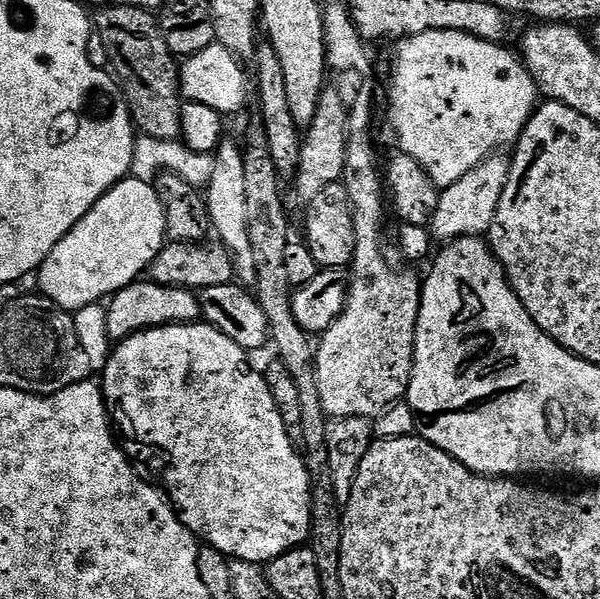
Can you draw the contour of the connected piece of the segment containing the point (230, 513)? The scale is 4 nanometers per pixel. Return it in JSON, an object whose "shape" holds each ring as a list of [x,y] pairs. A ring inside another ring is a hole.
{"shape":[[[197,320],[197,321],[194,321],[194,322],[178,322],[178,323],[175,323],[175,324],[169,324],[169,325],[167,325],[167,326],[155,326],[155,328],[154,328],[154,329],[153,329],[153,330],[140,330],[140,331],[139,331],[139,332],[138,332],[138,333],[136,333],[136,334],[132,334],[132,335],[131,335],[131,336],[129,336],[129,337],[128,337],[128,338],[121,338],[121,339],[119,339],[119,341],[117,341],[117,342],[116,342],[116,343],[115,343],[115,346],[116,346],[116,351],[114,351],[114,352],[113,352],[113,354],[112,354],[112,355],[110,355],[110,356],[109,356],[109,358],[108,358],[108,363],[106,363],[106,364],[105,364],[105,366],[104,366],[104,382],[103,382],[103,381],[102,381],[102,389],[103,389],[103,392],[104,392],[104,404],[105,404],[105,406],[107,406],[107,408],[108,408],[108,417],[109,417],[109,419],[110,419],[110,422],[111,422],[111,425],[112,425],[112,426],[113,426],[113,427],[115,427],[115,429],[116,429],[116,430],[117,430],[117,431],[118,431],[118,434],[119,434],[119,437],[120,437],[120,438],[121,438],[121,439],[123,439],[123,438],[122,438],[122,437],[124,437],[124,438],[125,438],[125,440],[126,440],[126,441],[128,441],[128,442],[133,442],[133,444],[134,444],[134,445],[136,445],[136,446],[141,446],[141,448],[142,448],[142,449],[144,449],[144,450],[161,450],[161,452],[162,452],[162,453],[164,453],[164,454],[165,454],[165,456],[166,456],[166,457],[168,457],[168,467],[166,467],[166,468],[165,468],[165,470],[164,470],[164,486],[165,486],[165,487],[164,487],[164,486],[163,486],[163,489],[164,489],[164,490],[165,490],[165,491],[166,491],[166,497],[167,497],[167,499],[168,499],[168,501],[169,501],[169,503],[170,503],[170,505],[171,505],[171,507],[172,507],[172,509],[173,509],[173,510],[175,510],[175,511],[176,511],[176,513],[177,513],[177,514],[179,514],[179,516],[180,516],[180,523],[182,523],[182,524],[183,524],[183,526],[185,526],[185,527],[186,527],[186,528],[187,528],[187,530],[189,530],[189,531],[190,531],[190,532],[191,532],[191,533],[192,533],[192,534],[194,534],[194,535],[196,535],[196,537],[197,537],[197,539],[199,539],[199,541],[200,541],[200,542],[201,542],[201,543],[204,543],[204,544],[207,544],[207,545],[209,545],[209,546],[212,546],[212,547],[213,547],[213,548],[215,548],[215,549],[216,549],[216,550],[217,550],[217,551],[218,551],[218,552],[222,552],[222,553],[223,553],[223,554],[224,554],[224,555],[225,555],[225,556],[227,556],[227,557],[228,557],[228,558],[229,558],[229,559],[232,559],[232,560],[233,560],[233,559],[236,559],[236,560],[238,560],[238,561],[248,561],[248,562],[252,562],[252,563],[257,563],[257,564],[267,564],[267,563],[270,563],[270,562],[273,562],[273,560],[275,560],[275,558],[277,558],[277,557],[278,557],[278,556],[282,556],[282,555],[283,555],[283,554],[284,554],[284,553],[286,553],[286,551],[287,551],[287,550],[295,550],[295,549],[296,549],[296,547],[297,547],[297,546],[303,546],[303,545],[305,545],[305,543],[307,543],[307,542],[308,542],[308,541],[309,541],[309,538],[310,538],[310,535],[311,535],[311,533],[312,533],[312,529],[311,529],[311,528],[310,528],[310,520],[311,520],[311,519],[312,519],[312,481],[311,481],[311,480],[310,480],[310,476],[309,476],[309,475],[308,475],[308,469],[307,469],[307,468],[306,468],[306,464],[305,464],[305,463],[304,463],[304,459],[303,459],[303,457],[302,457],[302,454],[301,454],[301,451],[300,451],[300,450],[299,450],[299,449],[298,449],[298,446],[297,446],[297,443],[296,443],[296,442],[295,442],[295,441],[294,441],[294,438],[293,438],[293,442],[294,442],[294,443],[292,443],[292,438],[291,438],[291,436],[290,436],[290,435],[288,435],[288,434],[291,434],[291,433],[290,433],[290,427],[289,427],[289,426],[288,426],[288,425],[287,425],[287,424],[286,424],[286,423],[284,423],[284,422],[283,422],[283,420],[282,420],[282,416],[281,416],[281,415],[280,415],[280,414],[279,414],[279,406],[277,406],[277,405],[276,405],[276,404],[275,404],[275,402],[274,402],[274,397],[273,397],[273,396],[271,396],[271,392],[270,392],[270,390],[269,390],[269,389],[268,389],[268,388],[267,388],[267,382],[266,382],[266,380],[265,380],[265,379],[264,379],[264,376],[263,376],[263,373],[261,373],[261,371],[260,371],[260,370],[259,370],[259,369],[258,369],[258,370],[257,370],[257,371],[256,371],[256,370],[255,370],[255,368],[254,368],[254,367],[252,367],[252,366],[251,366],[251,364],[250,364],[250,363],[248,363],[248,358],[250,358],[250,354],[249,354],[249,351],[247,351],[247,350],[244,350],[244,349],[243,349],[243,348],[241,348],[241,347],[240,347],[240,346],[239,346],[239,345],[238,345],[238,344],[234,344],[234,340],[230,340],[230,336],[222,336],[222,332],[218,332],[218,328],[214,328],[214,327],[213,327],[213,326],[209,326],[209,325],[208,325],[208,323],[207,323],[207,322],[205,322],[205,321],[203,321],[203,320]]]}

